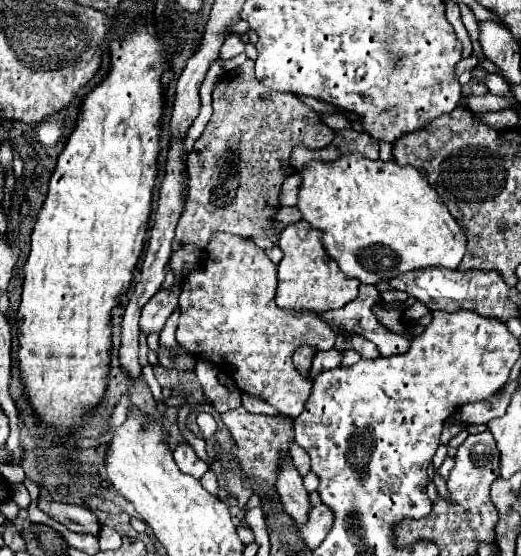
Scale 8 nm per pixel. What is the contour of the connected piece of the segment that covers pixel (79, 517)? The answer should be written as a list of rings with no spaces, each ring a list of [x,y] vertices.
[[[38,500],[38,508],[48,514],[50,518],[54,518],[56,522],[64,524],[68,530],[72,532],[80,532],[80,534],[92,534],[98,538],[102,524],[98,522],[98,518],[88,510],[88,508],[80,508],[80,506],[68,506],[68,504],[60,504],[60,502],[52,502],[46,500],[46,506],[42,500]]]

